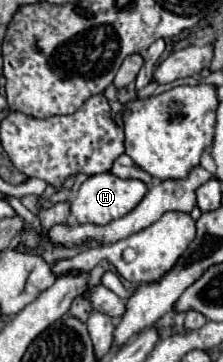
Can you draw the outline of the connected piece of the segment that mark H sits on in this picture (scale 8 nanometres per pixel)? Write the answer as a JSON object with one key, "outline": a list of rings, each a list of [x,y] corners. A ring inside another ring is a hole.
{"outline":[[[111,173],[93,175],[93,177],[85,179],[83,185],[79,187],[77,197],[71,203],[71,213],[77,219],[77,223],[107,225],[109,221],[115,221],[115,219],[127,215],[129,211],[133,211],[139,205],[139,201],[145,197],[147,189],[149,189],[147,183],[143,183],[139,179],[119,179],[119,177],[113,177]]]}

